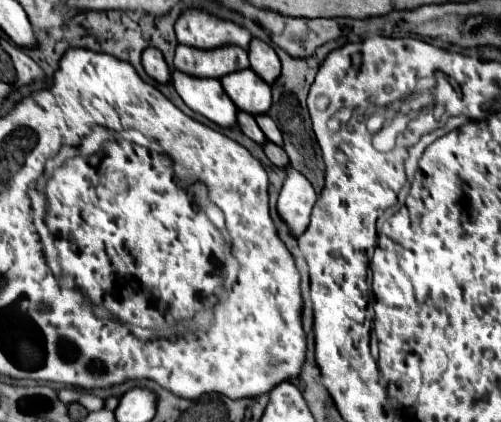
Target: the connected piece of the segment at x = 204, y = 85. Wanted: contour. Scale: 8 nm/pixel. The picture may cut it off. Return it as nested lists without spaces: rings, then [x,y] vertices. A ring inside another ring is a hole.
[[[176,69],[172,71],[172,83],[192,111],[220,127],[232,127],[236,123],[236,105],[226,97],[220,81],[214,81],[214,77],[186,77],[186,73],[178,73]]]

